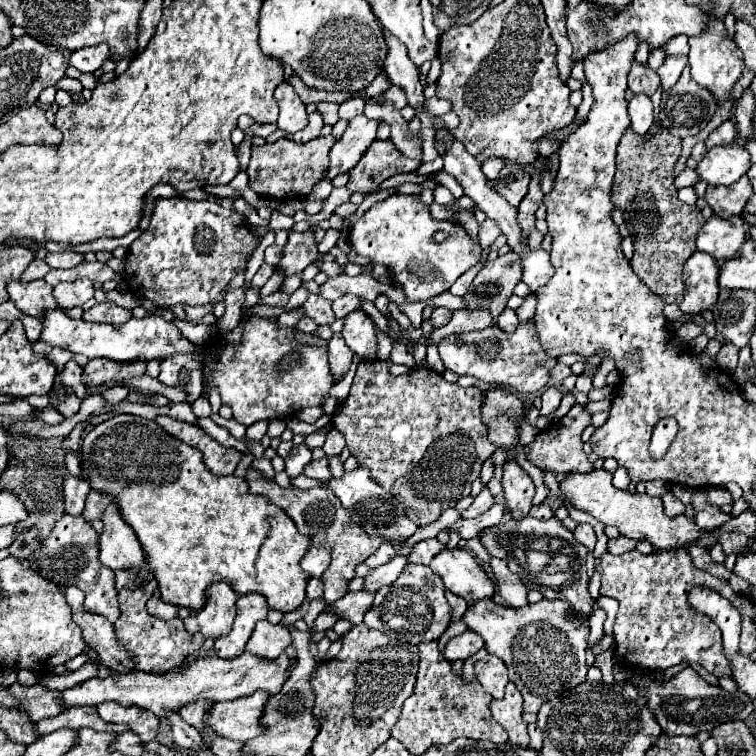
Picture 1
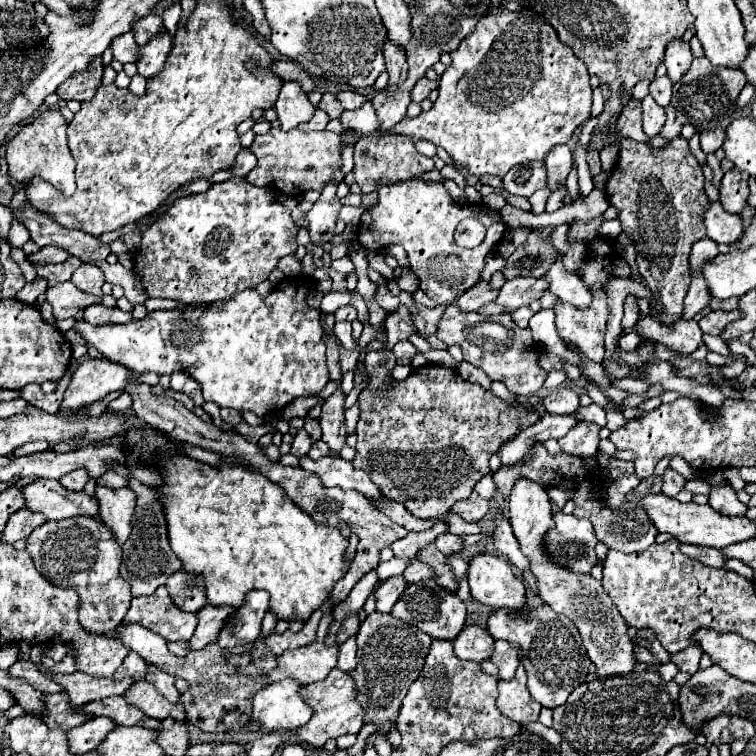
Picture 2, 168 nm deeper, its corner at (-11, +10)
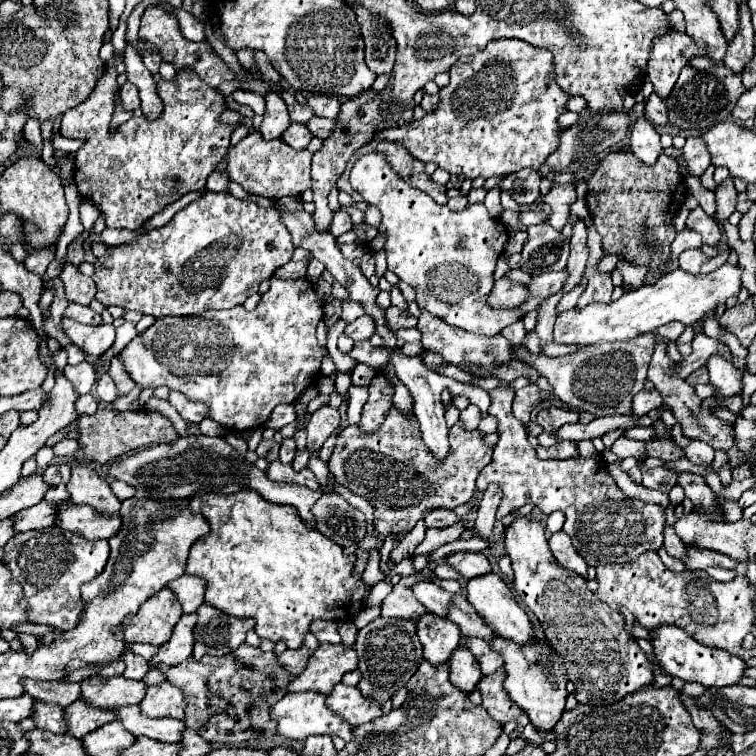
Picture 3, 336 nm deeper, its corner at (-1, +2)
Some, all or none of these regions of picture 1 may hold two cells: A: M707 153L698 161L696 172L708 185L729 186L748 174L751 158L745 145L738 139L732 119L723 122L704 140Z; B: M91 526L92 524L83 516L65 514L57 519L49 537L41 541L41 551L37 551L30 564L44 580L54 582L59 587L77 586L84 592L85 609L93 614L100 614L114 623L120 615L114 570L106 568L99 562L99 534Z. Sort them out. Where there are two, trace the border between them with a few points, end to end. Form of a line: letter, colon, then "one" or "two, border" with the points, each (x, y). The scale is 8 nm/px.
A: two, border (738, 139), (722, 145), (715, 145), (707, 151)
B: one

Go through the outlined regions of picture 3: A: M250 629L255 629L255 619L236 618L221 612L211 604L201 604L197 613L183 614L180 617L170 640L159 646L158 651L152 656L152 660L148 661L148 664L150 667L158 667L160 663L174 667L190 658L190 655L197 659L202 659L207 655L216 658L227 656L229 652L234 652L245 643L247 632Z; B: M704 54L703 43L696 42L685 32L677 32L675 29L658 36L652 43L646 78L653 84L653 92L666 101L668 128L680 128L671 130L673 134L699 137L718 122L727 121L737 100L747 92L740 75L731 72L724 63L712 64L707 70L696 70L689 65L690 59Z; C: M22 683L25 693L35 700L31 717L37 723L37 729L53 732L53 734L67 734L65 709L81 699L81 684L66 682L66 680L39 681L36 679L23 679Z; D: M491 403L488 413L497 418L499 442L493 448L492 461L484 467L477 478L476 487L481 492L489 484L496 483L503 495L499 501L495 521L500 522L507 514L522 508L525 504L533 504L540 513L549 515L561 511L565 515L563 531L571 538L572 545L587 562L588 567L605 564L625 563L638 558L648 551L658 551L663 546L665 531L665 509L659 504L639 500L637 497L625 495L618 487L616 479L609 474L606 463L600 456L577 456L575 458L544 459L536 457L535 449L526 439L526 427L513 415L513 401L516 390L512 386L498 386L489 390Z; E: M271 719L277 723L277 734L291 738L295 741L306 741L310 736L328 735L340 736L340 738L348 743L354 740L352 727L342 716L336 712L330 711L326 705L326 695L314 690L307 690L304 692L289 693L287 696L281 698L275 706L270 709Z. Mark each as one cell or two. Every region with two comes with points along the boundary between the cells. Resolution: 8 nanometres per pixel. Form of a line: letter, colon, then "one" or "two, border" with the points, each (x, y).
A: two, border (197, 613), (196, 622), (192, 630), (192, 654)
B: two, border (689, 65), (686, 65), (680, 71), (675, 84), (664, 98)
C: two, border (35, 701), (57, 703), (64, 709)
D: one
E: one

